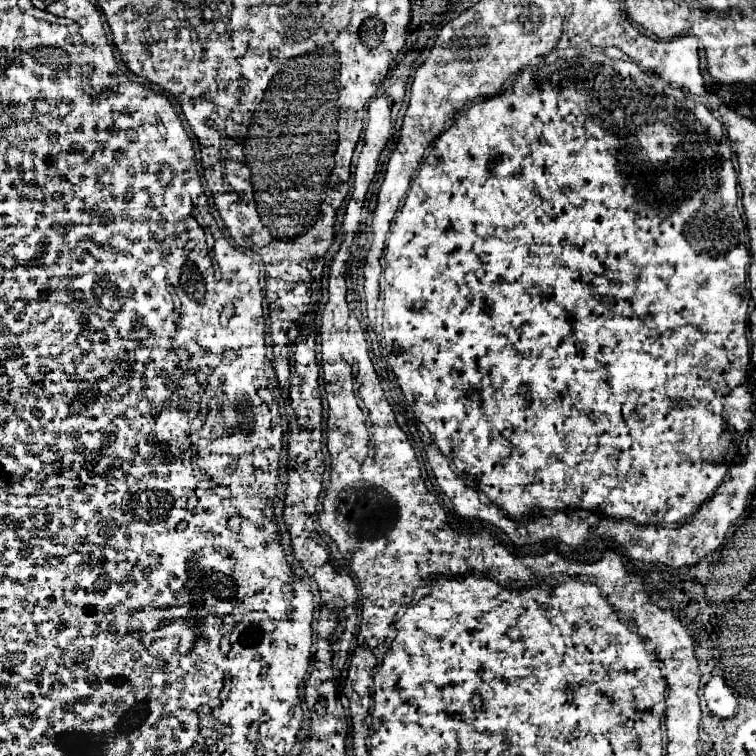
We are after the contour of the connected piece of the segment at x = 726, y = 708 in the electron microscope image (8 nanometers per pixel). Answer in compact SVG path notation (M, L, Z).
M712 676L704 688L704 698L708 708L720 718L732 718L738 712L738 702L732 690L724 684L722 678Z

